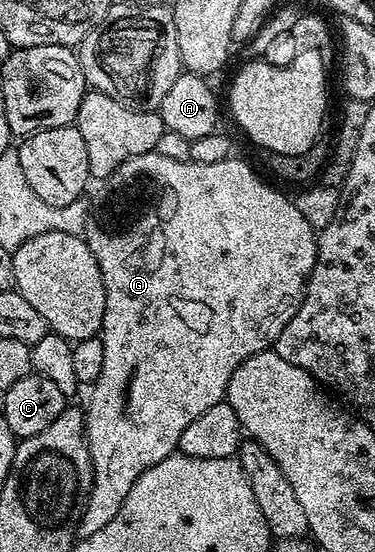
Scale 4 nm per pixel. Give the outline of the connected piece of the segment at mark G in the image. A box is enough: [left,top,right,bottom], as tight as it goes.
[78,150,318,536]

